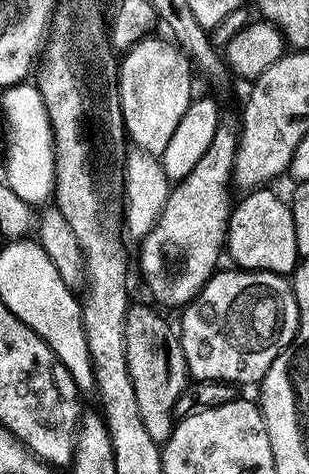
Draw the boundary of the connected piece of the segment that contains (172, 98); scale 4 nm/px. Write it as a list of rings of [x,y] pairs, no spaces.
[[[148,35],[142,41],[136,41],[122,54],[123,62],[119,61],[117,65],[117,90],[123,129],[131,136],[130,144],[146,153],[161,155],[165,147],[169,147],[169,139],[173,139],[181,115],[185,115],[193,100],[193,66],[178,45],[155,36]]]

